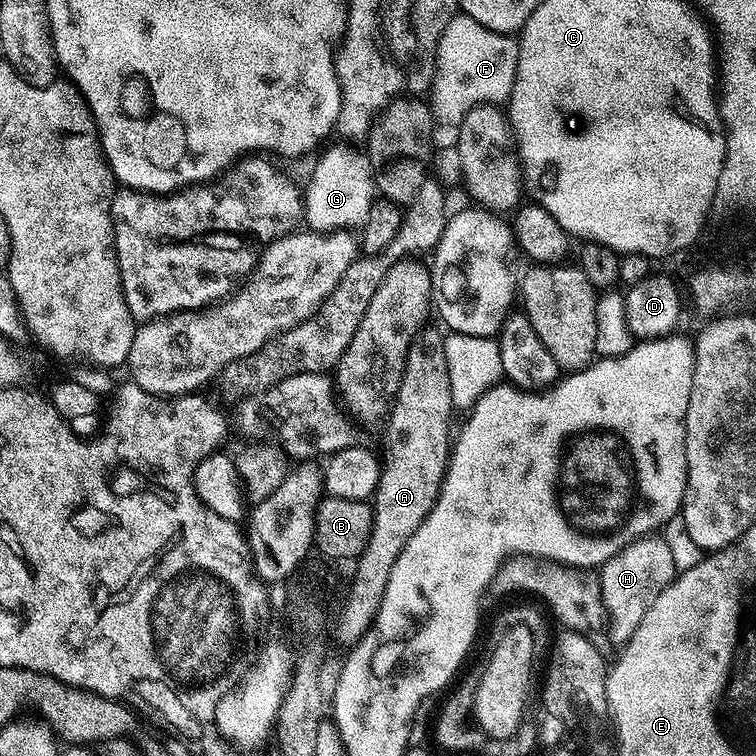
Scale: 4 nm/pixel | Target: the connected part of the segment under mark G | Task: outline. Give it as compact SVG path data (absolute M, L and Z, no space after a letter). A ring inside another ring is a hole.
M344 144L337 148L327 148L319 153L320 161L312 168L308 192L306 188L303 193L304 220L311 231L325 234L359 229L366 214L370 214L376 192L376 181L372 178L367 151L360 149L359 152L358 149L347 148Z

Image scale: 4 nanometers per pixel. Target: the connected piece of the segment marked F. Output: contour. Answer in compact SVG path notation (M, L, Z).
M463 14L452 16L436 44L436 73L430 89L433 121L452 130L479 104L503 105L512 93L519 49L515 35L490 30Z

